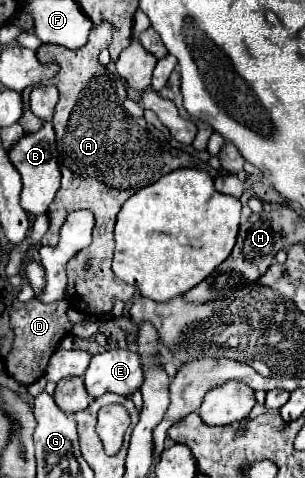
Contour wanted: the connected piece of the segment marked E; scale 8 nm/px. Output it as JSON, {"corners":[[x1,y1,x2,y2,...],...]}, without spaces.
{"corners":[[107,350,91,358,91,364,83,376,87,394,93,398,105,392,131,396,141,388,145,380,141,356,131,350]]}

